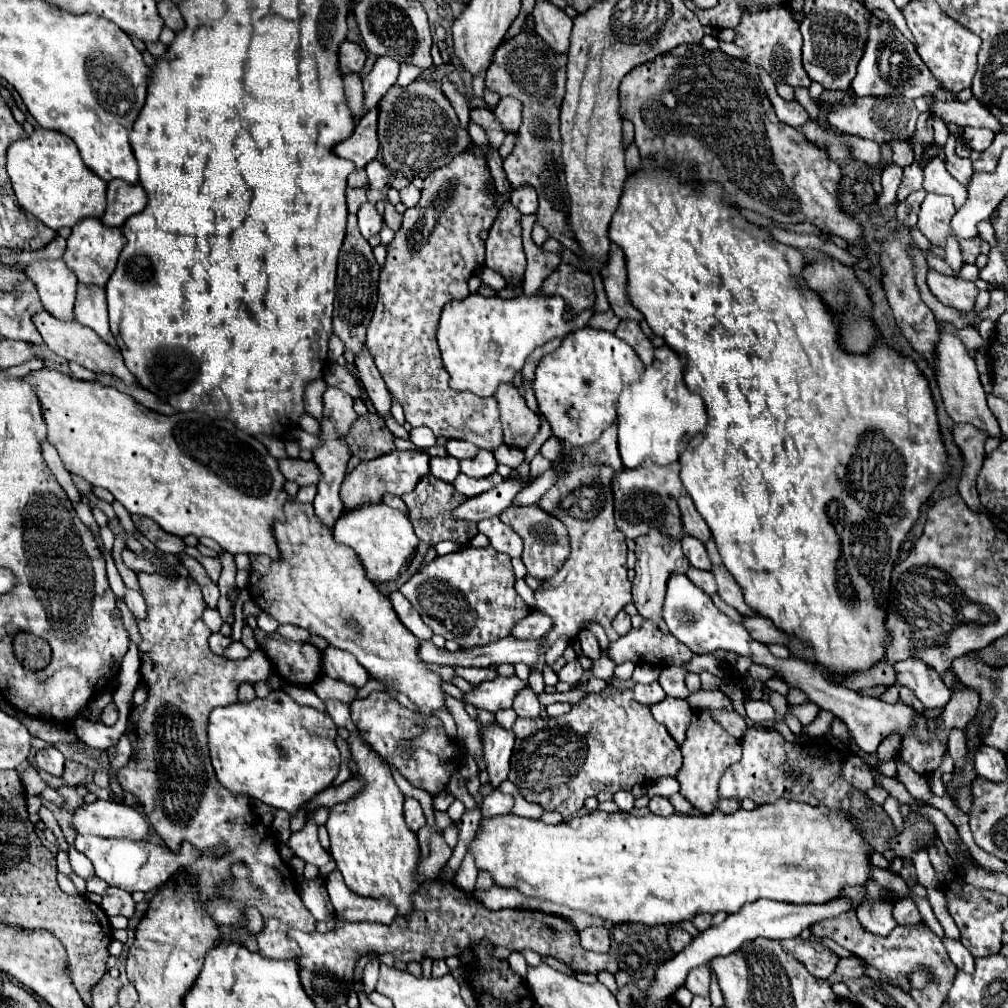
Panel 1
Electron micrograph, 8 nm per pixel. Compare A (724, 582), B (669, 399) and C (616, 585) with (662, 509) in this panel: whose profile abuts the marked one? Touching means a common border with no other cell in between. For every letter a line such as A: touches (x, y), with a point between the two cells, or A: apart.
A: apart
B: touches (653, 462)
C: touches (613, 505)

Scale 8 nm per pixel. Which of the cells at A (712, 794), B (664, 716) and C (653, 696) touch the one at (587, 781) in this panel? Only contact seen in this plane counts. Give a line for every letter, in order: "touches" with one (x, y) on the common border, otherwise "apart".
A: touches (681, 760)
B: touches (664, 726)
C: touches (638, 701)

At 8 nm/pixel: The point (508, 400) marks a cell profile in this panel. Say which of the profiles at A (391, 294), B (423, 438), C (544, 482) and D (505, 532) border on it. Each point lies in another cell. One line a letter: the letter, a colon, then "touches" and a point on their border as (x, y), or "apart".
A: touches (499, 418)
B: apart
C: apart
D: apart

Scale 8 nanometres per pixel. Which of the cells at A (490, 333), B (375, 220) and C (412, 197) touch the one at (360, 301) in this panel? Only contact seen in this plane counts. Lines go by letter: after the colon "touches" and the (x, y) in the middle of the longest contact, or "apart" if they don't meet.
A: apart
B: touches (359, 229)
C: apart

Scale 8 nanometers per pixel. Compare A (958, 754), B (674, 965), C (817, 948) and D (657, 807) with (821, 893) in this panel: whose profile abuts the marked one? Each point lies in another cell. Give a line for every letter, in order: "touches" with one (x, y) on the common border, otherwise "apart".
A: apart
B: touches (783, 902)
C: apart
D: touches (662, 815)

